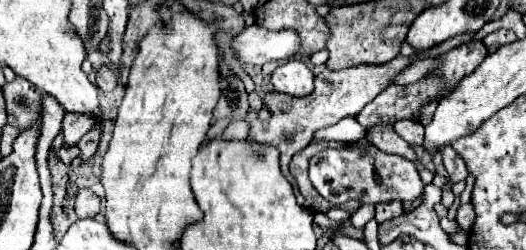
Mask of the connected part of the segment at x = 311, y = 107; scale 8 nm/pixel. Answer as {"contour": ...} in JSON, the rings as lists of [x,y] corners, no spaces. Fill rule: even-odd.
{"contour":[[[396,56],[396,60],[390,60],[388,64],[380,64],[380,66],[356,66],[356,68],[346,68],[346,70],[338,70],[338,72],[322,70],[318,74],[318,86],[308,96],[294,98],[294,96],[280,94],[280,92],[266,94],[264,96],[266,98],[266,106],[268,106],[268,110],[272,114],[270,116],[270,124],[268,124],[268,128],[252,128],[252,136],[248,136],[248,140],[278,148],[282,174],[291,183],[296,200],[302,204],[304,198],[302,198],[293,176],[290,176],[290,172],[288,172],[288,164],[290,164],[292,156],[296,152],[304,150],[312,142],[316,130],[332,126],[338,120],[342,120],[344,116],[356,116],[360,112],[360,108],[364,108],[364,104],[368,104],[372,98],[376,98],[386,86],[390,86],[390,82],[408,64],[410,64],[410,58]]]}

